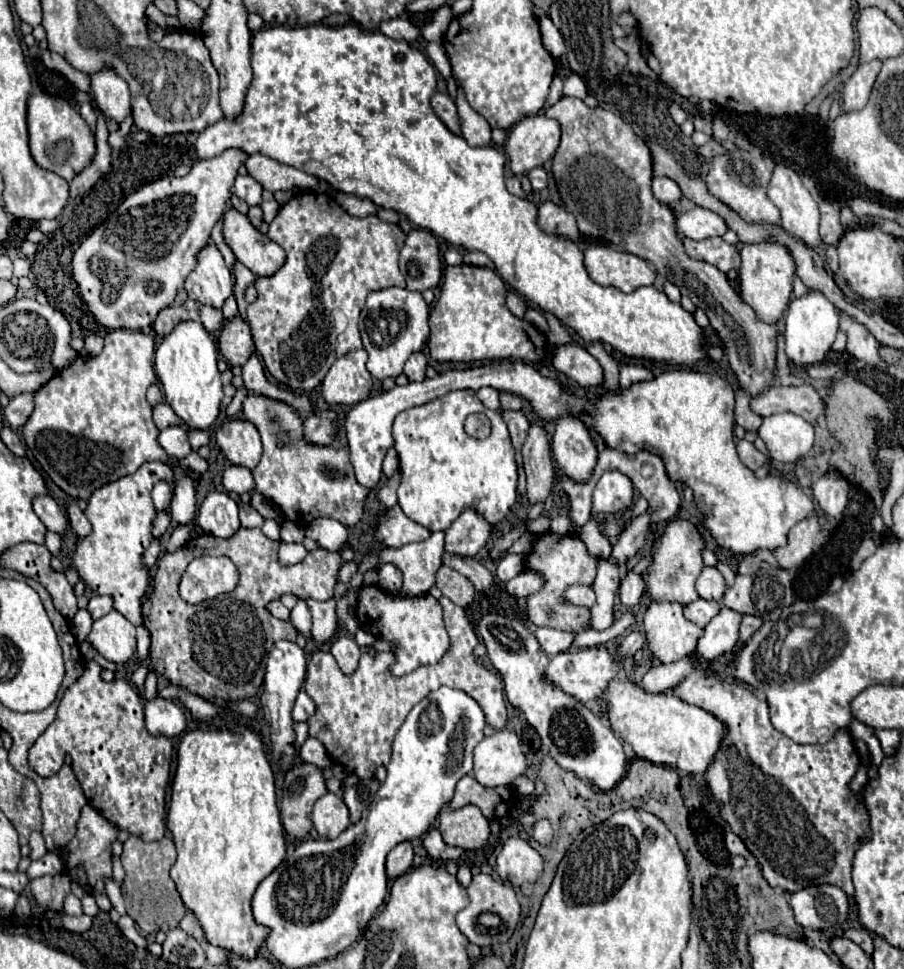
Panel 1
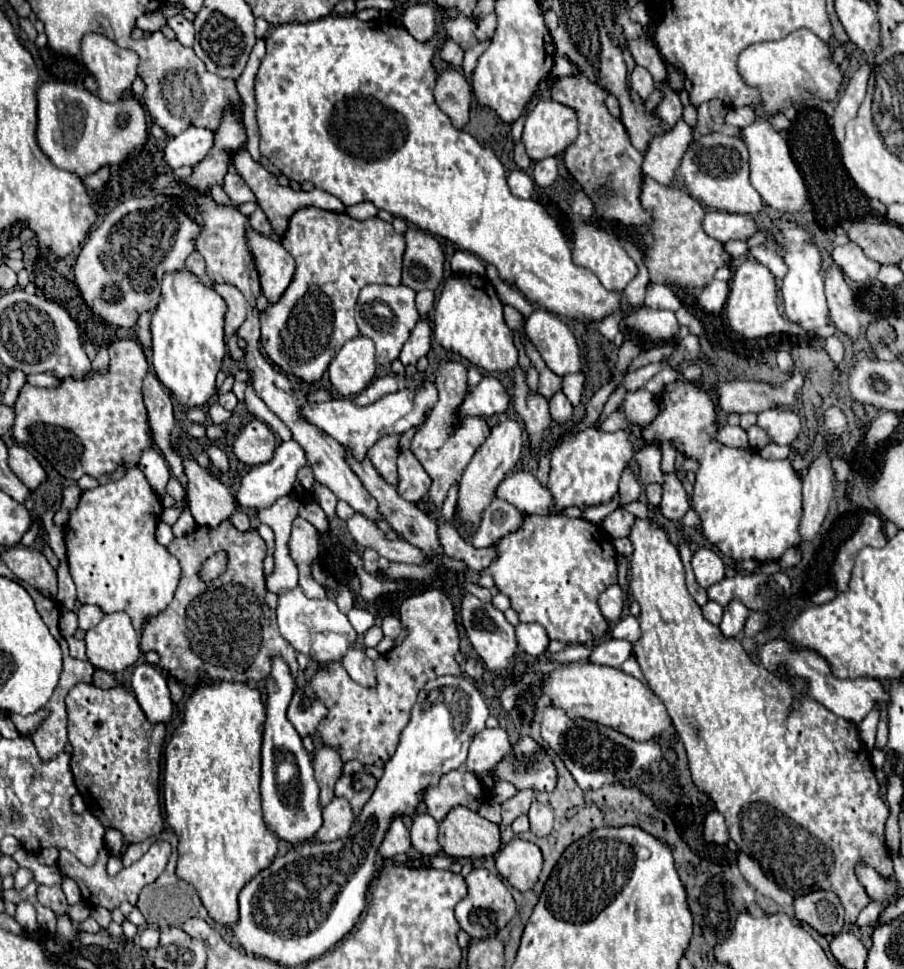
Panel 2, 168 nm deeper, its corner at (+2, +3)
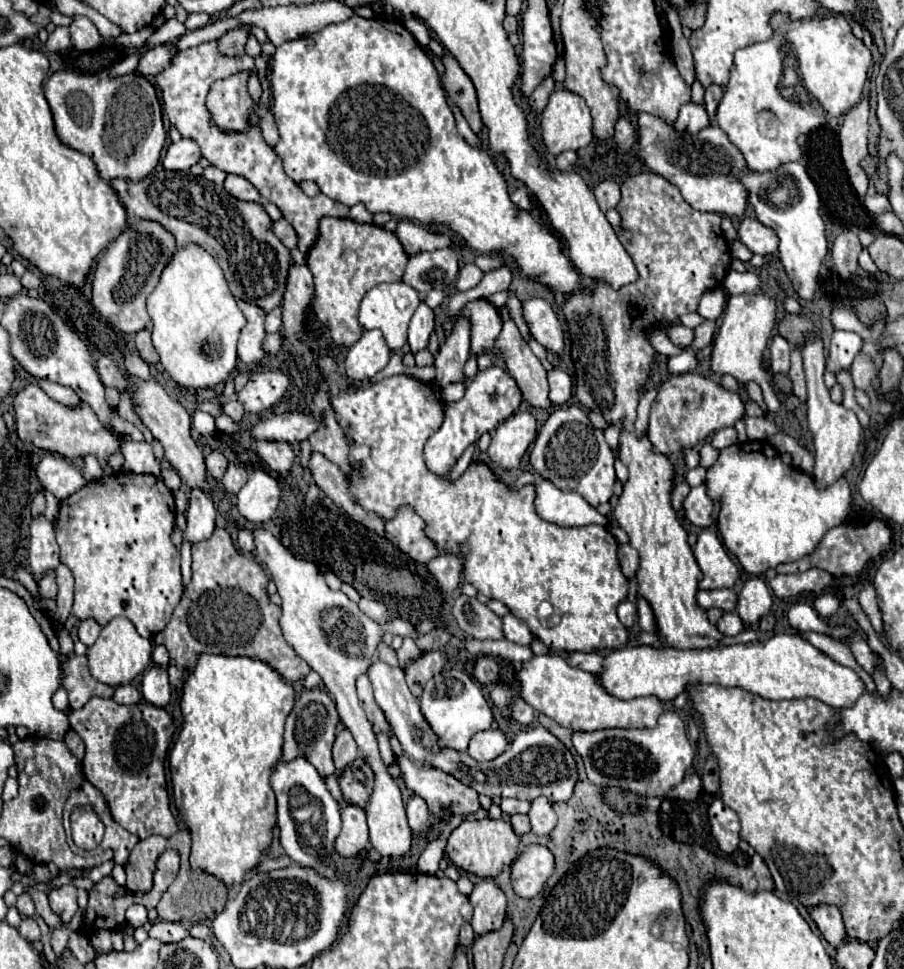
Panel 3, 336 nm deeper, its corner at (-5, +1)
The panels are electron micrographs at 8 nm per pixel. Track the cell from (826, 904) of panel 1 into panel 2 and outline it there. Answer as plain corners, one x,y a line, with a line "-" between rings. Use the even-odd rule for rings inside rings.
811,891
795,899
795,917
821,935
837,935
843,927
843,907
833,891

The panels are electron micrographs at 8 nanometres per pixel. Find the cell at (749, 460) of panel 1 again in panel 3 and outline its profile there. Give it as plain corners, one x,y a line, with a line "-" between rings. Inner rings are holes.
724,427
724,429
718,429
714,435
712,435
712,447
716,447
718,451
730,447
730,445
736,445
738,443
738,437
736,437
736,429
734,427

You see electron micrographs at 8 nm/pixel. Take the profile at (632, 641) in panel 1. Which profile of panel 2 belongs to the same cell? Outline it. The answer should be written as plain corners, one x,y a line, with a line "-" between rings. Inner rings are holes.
605,639
589,655
589,661
607,667
621,667
621,663
631,655
631,651
633,645
625,639

